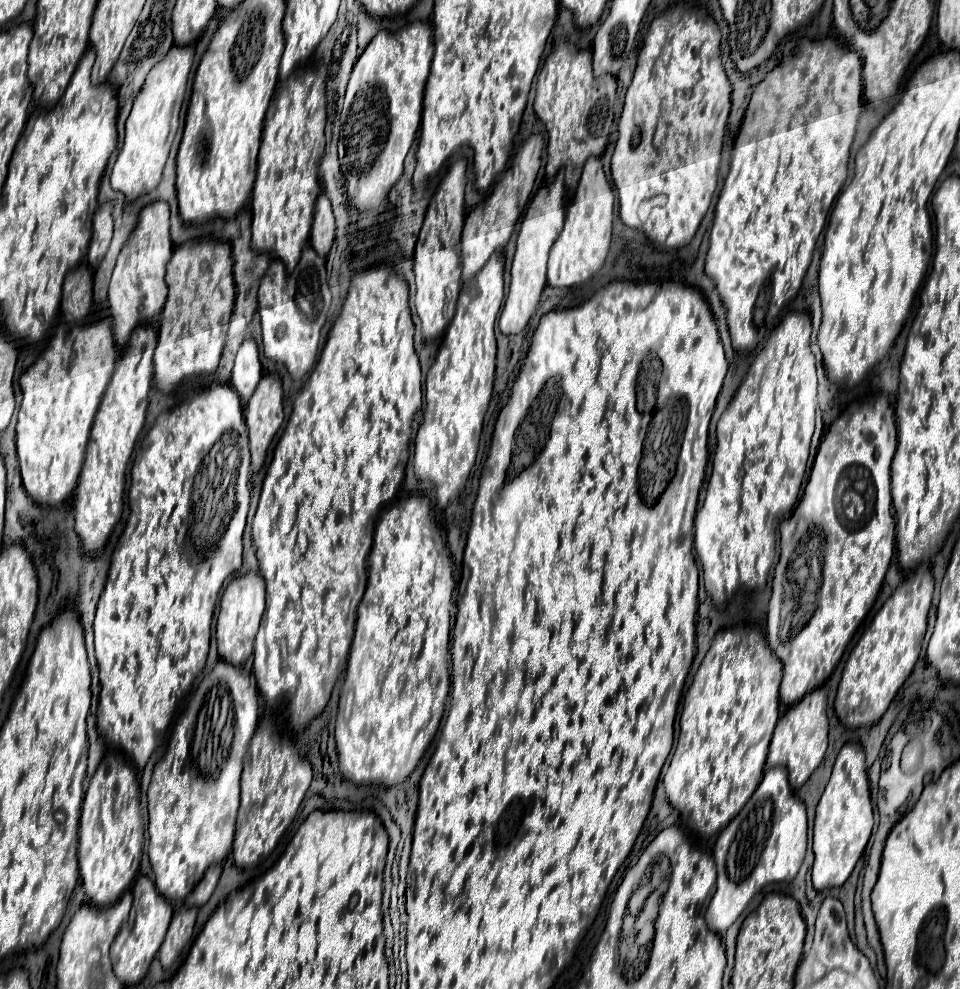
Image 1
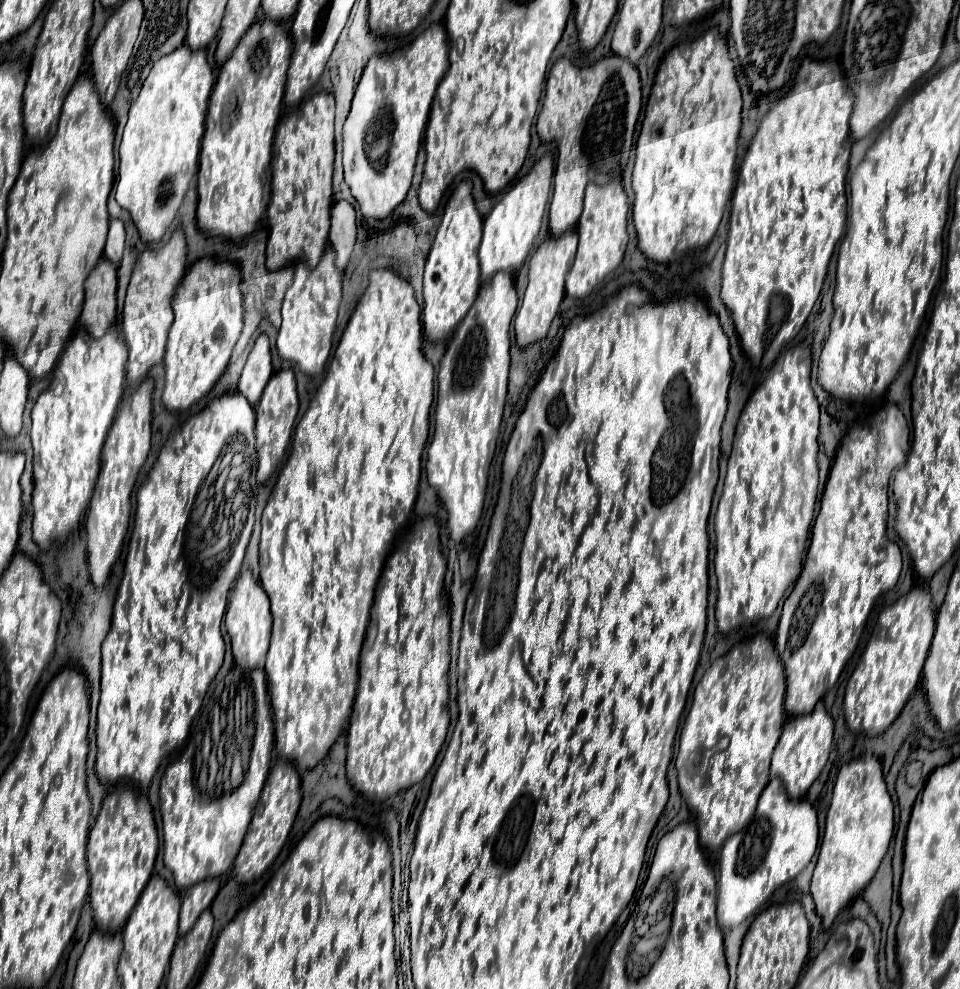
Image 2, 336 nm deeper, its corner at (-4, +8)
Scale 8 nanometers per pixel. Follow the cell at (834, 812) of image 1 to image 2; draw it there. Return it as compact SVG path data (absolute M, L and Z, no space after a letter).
M862 754L838 770L826 816L826 832L812 876L812 898L824 928L830 928L838 912L872 880L888 850L892 832L894 804L882 778L882 764L872 754Z

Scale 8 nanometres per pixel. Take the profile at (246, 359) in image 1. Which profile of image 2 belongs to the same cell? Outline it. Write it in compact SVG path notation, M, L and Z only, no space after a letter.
M260 334L254 342L254 348L246 360L246 366L242 370L238 390L246 396L246 400L256 406L264 386L268 384L272 376L272 362L270 362L270 348L266 334Z

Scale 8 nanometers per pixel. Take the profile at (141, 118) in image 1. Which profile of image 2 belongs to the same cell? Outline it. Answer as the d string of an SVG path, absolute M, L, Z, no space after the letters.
M182 44L176 52L160 58L152 66L138 98L130 106L118 150L120 172L116 202L130 212L144 242L158 242L164 236L180 208L190 178L198 172L200 140L212 86L214 78L206 62L206 52L192 52Z

